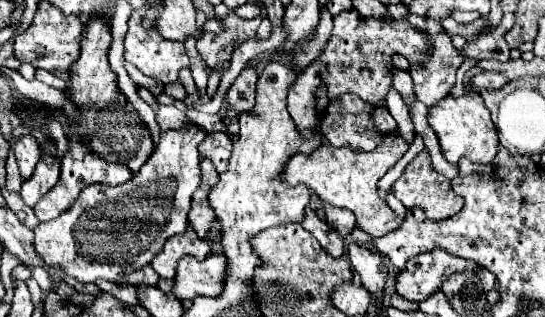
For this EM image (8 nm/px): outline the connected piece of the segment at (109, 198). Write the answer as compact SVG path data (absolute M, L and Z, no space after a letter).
M189 124L179 130L161 132L161 140L151 158L125 184L115 188L105 184L87 186L73 206L55 220L41 222L35 232L35 250L51 266L61 266L79 282L99 278L121 282L125 276L147 266L167 238L185 232L191 196L201 184L199 142L207 130Z

